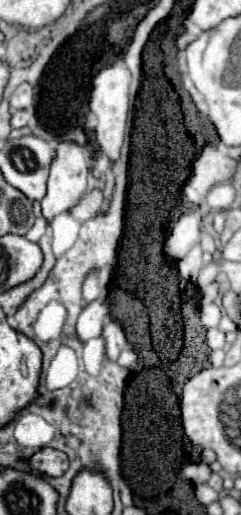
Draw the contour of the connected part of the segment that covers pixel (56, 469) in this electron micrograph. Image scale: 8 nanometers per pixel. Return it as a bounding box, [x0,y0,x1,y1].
[29,448,69,476]

